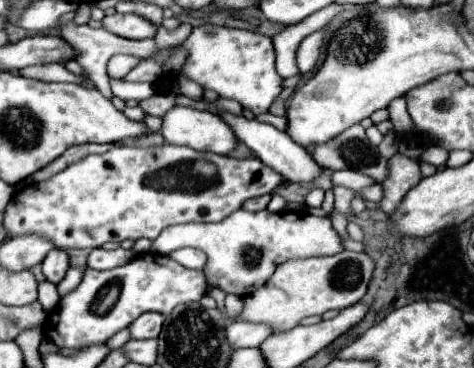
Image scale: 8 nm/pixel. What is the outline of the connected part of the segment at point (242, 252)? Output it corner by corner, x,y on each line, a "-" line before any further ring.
235,210
221,222
211,224
177,224
165,228
151,244
151,252
169,254
179,248
199,248
207,254
205,278
227,294
249,296
261,288
275,268
293,258
331,256
343,250
341,236
335,232
329,216
311,216
309,212
247,212

